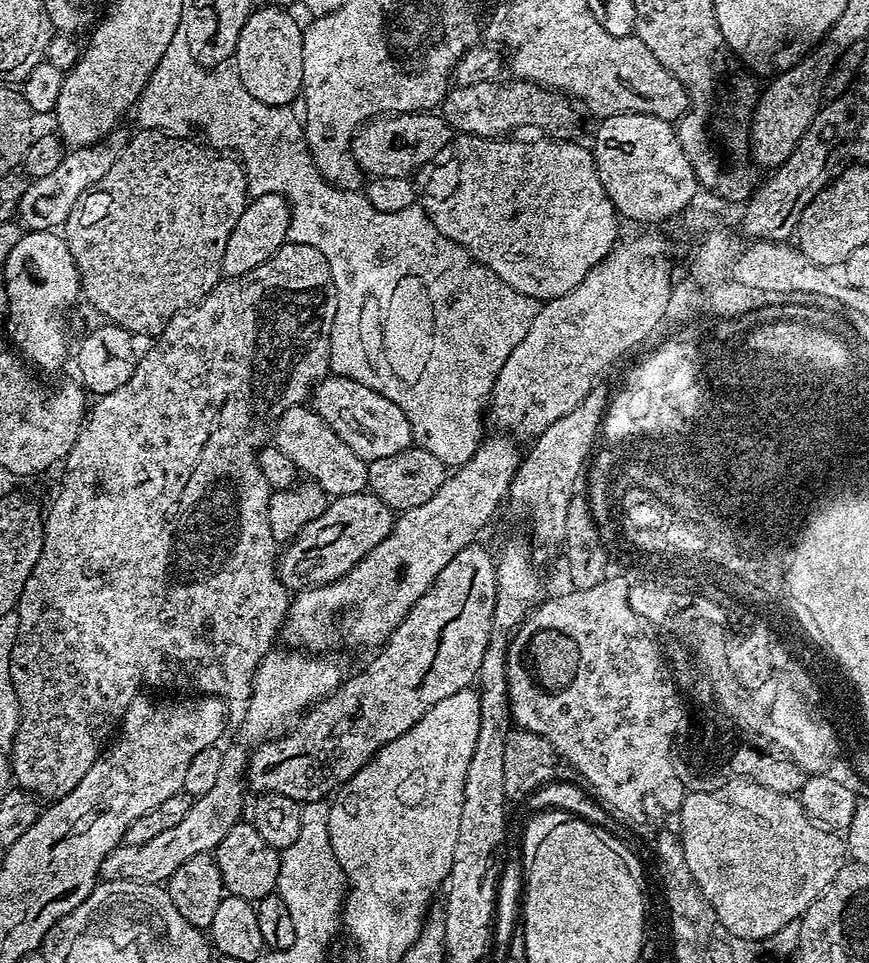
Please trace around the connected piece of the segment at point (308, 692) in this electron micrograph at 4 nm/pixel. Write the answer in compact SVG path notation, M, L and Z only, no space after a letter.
M296 650L267 652L252 682L252 697L246 702L240 732L251 742L263 742L273 734L289 731L290 725L313 704L339 688L342 683L340 668L332 660L318 654L301 654Z

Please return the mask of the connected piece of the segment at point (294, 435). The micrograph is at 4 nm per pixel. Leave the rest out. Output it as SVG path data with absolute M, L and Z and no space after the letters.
M297 406L281 414L280 419L274 424L274 444L282 450L282 454L290 454L297 469L303 475L304 472L308 475L305 477L322 485L329 497L358 494L368 488L368 464L361 456L354 454L354 450L350 450L350 446L346 446L346 442L342 442L342 438L338 438L338 434L311 407Z

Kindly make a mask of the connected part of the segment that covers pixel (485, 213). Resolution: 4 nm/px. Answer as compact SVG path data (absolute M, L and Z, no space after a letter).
M465 135L461 139L464 141L460 145L458 145L459 143L455 145L455 148L457 147L456 153L448 161L445 159L443 162L437 163L427 173L429 176L428 181L424 184L424 188L422 184L422 207L448 238L456 241L457 244L461 244L480 263L488 265L499 280L506 282L515 292L520 292L524 296L529 296L541 302L547 302L558 298L562 294L570 294L572 290L583 282L592 268L596 268L603 260L608 258L608 255L610 255L613 248L617 247L618 241L621 239L620 224L622 225L622 220L617 213L614 202L606 194L606 186L602 186L602 178L596 169L595 155L589 149L587 152L582 145L572 144L576 142L573 142L571 139L512 139L516 138Z

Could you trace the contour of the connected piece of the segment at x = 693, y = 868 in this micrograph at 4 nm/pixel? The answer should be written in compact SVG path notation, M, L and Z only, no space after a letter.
M728 778L719 788L712 792L688 792L685 795L679 816L681 830L678 833L680 841L686 850L686 862L690 865L690 874L694 874L694 882L702 890L702 894L710 902L710 906L716 915L717 925L729 932L729 937L737 936L740 942L767 942L774 934L778 934L788 924L797 923L803 916L804 911L818 899L830 886L830 882L840 873L840 869L846 863L846 844L840 840L835 831L820 827L811 820L802 810L799 799L795 795L778 790L768 790L766 786L758 786L758 782L743 778Z

